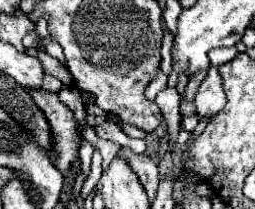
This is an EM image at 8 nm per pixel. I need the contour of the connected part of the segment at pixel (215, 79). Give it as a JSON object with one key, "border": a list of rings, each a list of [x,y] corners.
{"border":[[[211,66],[207,70],[205,80],[201,82],[197,96],[195,96],[195,106],[197,106],[197,116],[207,116],[211,118],[213,114],[217,114],[223,106],[225,106],[225,90],[223,90],[223,82],[221,82],[221,74],[217,70],[217,66]]]}

